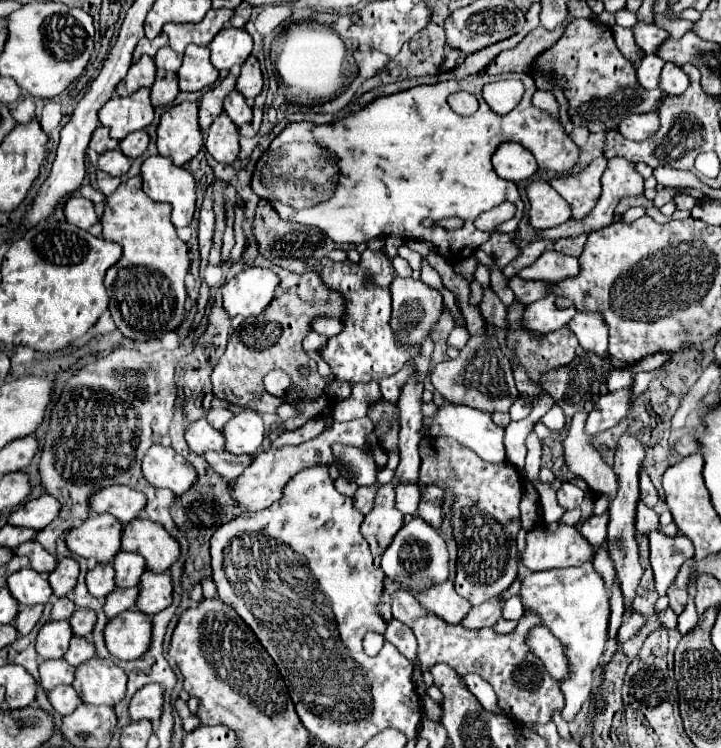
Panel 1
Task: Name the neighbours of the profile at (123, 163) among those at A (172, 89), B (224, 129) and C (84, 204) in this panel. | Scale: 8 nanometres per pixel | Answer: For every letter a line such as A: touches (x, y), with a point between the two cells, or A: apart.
A: apart
B: apart
C: apart

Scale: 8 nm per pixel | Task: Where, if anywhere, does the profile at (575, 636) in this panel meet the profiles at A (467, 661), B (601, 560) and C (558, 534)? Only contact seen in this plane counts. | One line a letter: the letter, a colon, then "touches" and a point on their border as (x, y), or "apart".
A: touches (536, 612)
B: touches (600, 576)
C: touches (559, 568)

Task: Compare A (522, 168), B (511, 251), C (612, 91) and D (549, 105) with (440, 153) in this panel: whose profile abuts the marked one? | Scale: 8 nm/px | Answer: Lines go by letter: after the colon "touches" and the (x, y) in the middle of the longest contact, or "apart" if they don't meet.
A: touches (518, 144)
B: touches (505, 232)
C: touches (535, 83)
D: touches (541, 108)

